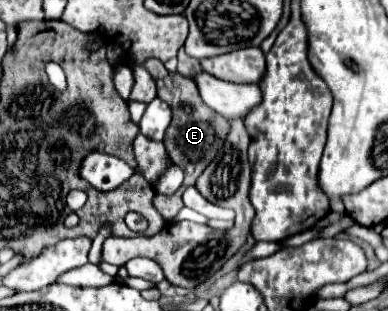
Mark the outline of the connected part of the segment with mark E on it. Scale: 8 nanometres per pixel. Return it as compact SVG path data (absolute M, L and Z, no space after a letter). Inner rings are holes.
M158 62L158 84L156 86L158 86L158 98L164 100L164 102L168 102L168 106L172 108L172 122L170 122L166 134L164 134L164 146L166 146L168 156L172 158L172 162L178 164L180 168L184 168L184 174L186 174L184 186L182 186L182 190L184 190L186 186L190 186L190 184L196 182L196 178L202 174L202 170L212 162L212 158L220 150L220 144L224 144L224 136L228 132L228 122L218 112L212 112L212 108L208 108L200 100L198 88L196 88L196 84L194 84L192 78L184 78L178 72L168 72L162 62Z

